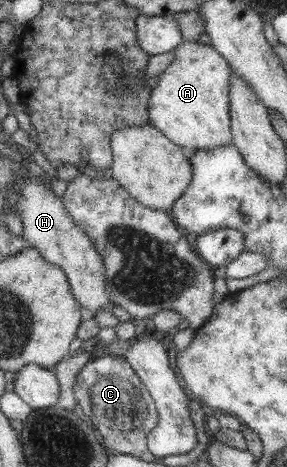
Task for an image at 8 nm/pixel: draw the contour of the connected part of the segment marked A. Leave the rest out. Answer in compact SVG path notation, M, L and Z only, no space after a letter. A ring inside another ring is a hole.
M201 41L181 42L177 45L175 59L161 71L159 82L149 99L150 125L155 127L161 134L183 149L191 151L211 150L217 147L224 147L233 143L231 136L230 119L230 80L232 69L228 61L210 44L203 44Z

